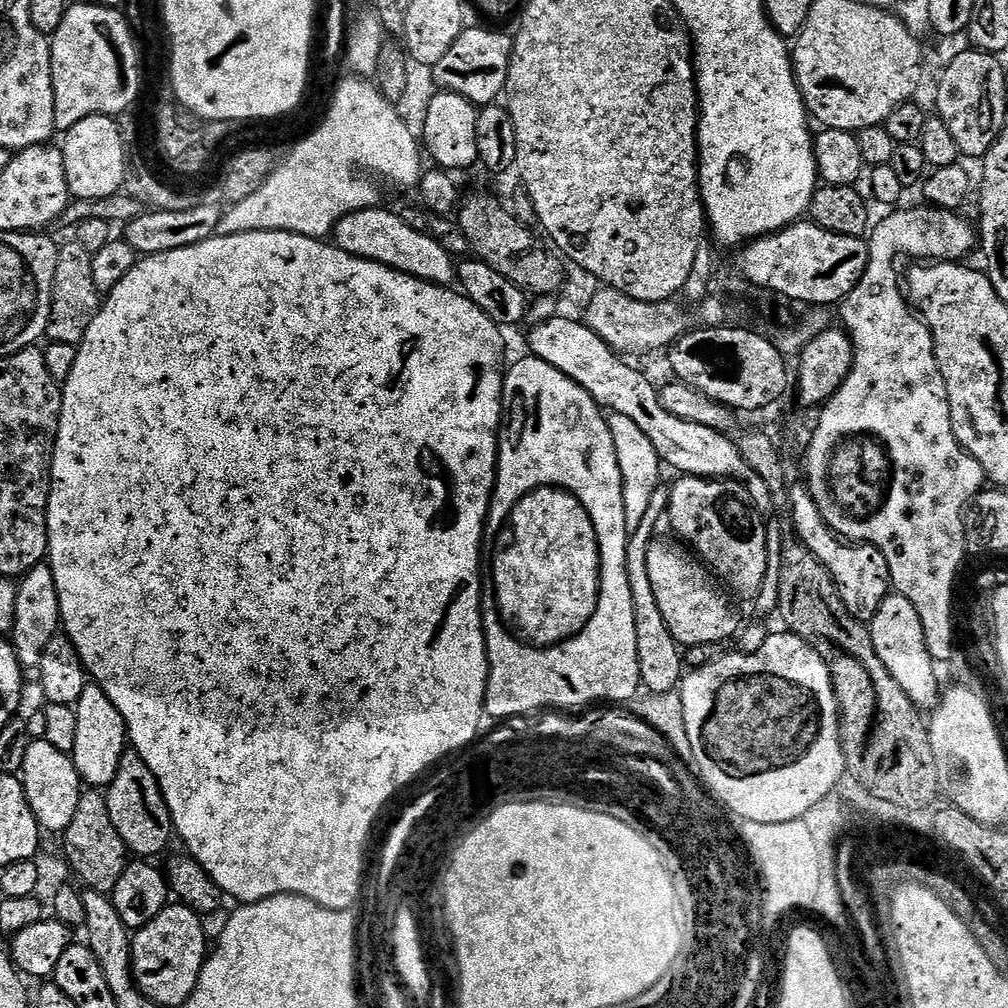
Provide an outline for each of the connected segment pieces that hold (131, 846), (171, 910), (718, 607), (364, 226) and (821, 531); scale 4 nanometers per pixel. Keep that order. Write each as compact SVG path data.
M135 750L125 751L118 774L114 774L114 782L108 785L106 795L106 811L114 830L120 835L121 844L133 857L156 858L152 856L158 855L167 846L168 839L173 839L172 815L150 766L142 762Z
M169 903L144 928L135 929L131 937L132 975L135 982L153 1000L165 1005L183 1005L196 989L204 961L208 959L210 940L204 937L201 913L186 904Z
M653 539L646 554L646 566L658 610L680 646L689 644L696 648L699 644L716 644L732 632L732 620L724 613L725 593L713 573L679 539L671 539Z
M384 206L363 208L361 212L342 218L334 229L334 243L344 252L361 256L363 260L385 264L387 268L405 272L408 276L417 276L429 284L448 286L458 276L457 261L452 261L451 254L434 237L411 228L402 217L387 212Z
M809 502L805 508L796 509L792 518L797 537L803 539L804 544L813 549L833 576L837 591L848 612L863 620L874 616L881 602L889 595L892 584L885 555L872 544L853 545L842 541L825 522L815 503Z

